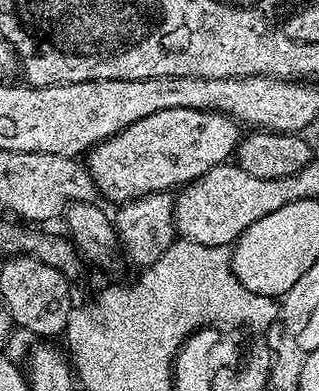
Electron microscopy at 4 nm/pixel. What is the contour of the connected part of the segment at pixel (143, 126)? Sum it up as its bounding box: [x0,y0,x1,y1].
[86,108,241,206]

